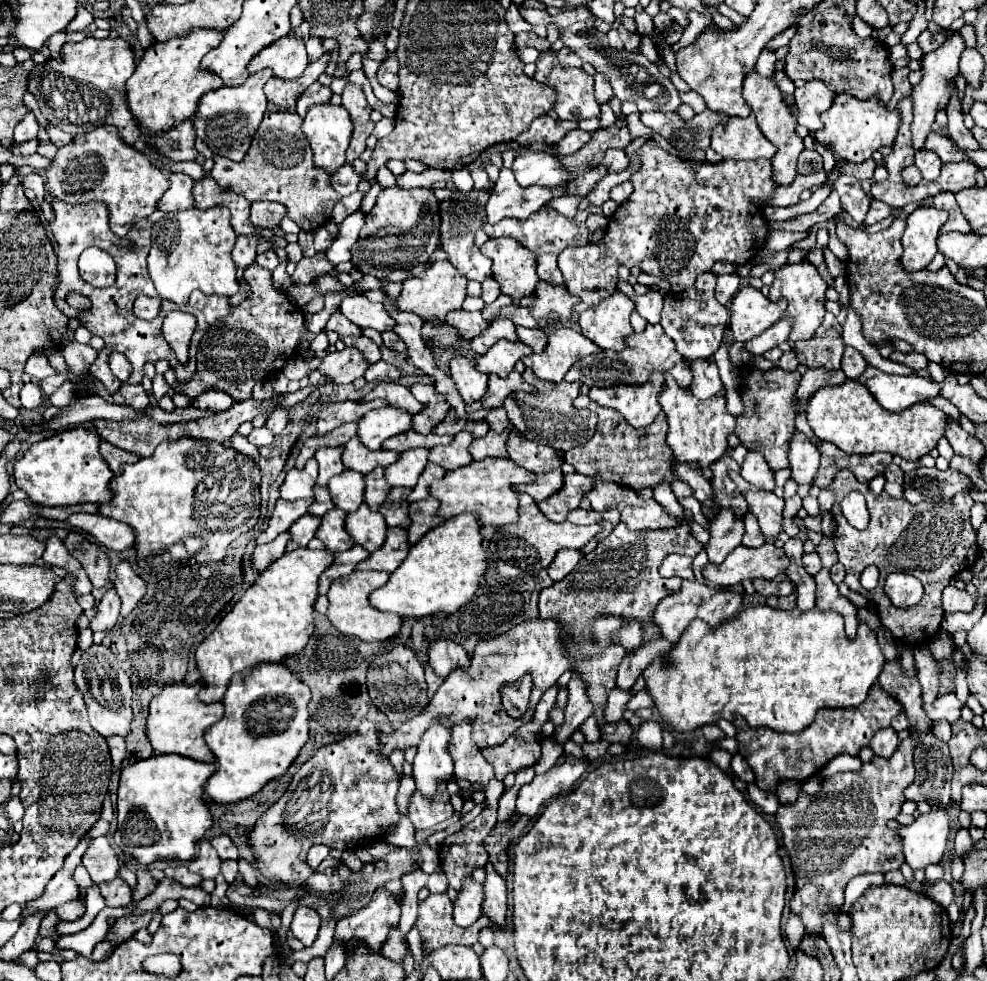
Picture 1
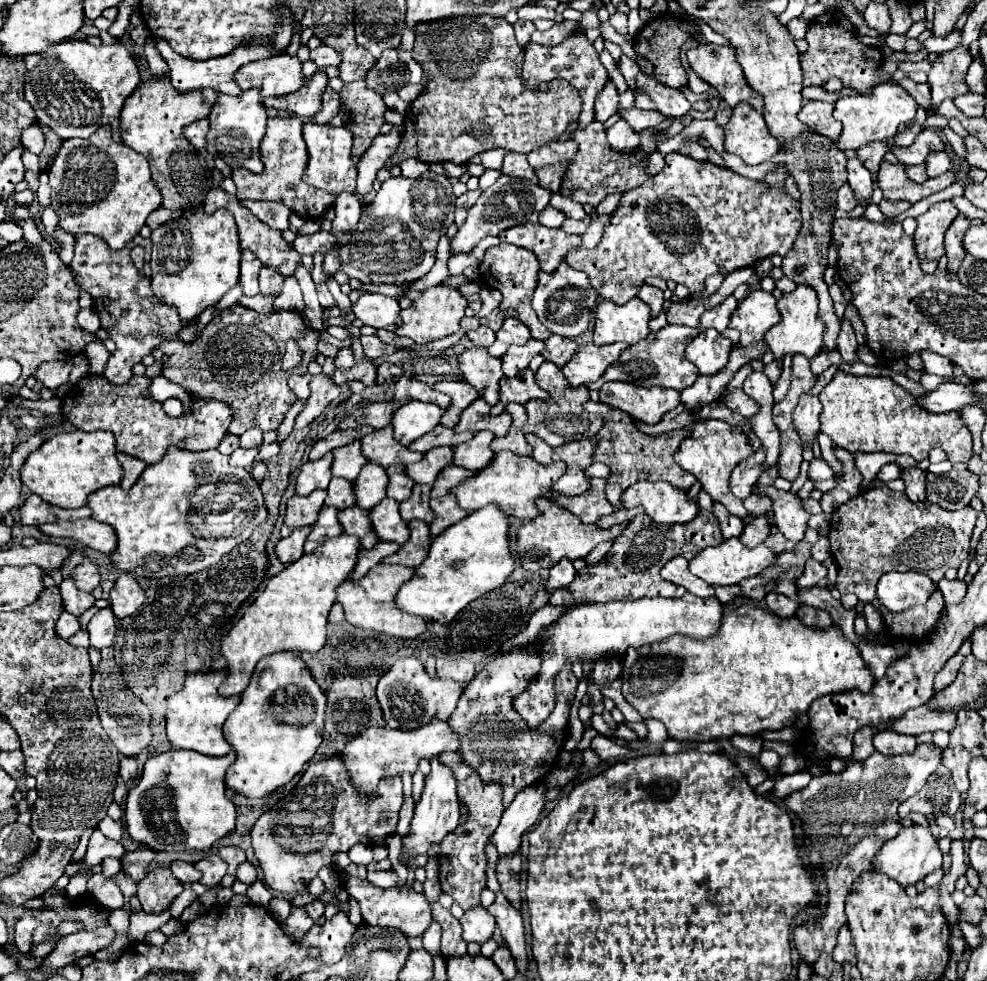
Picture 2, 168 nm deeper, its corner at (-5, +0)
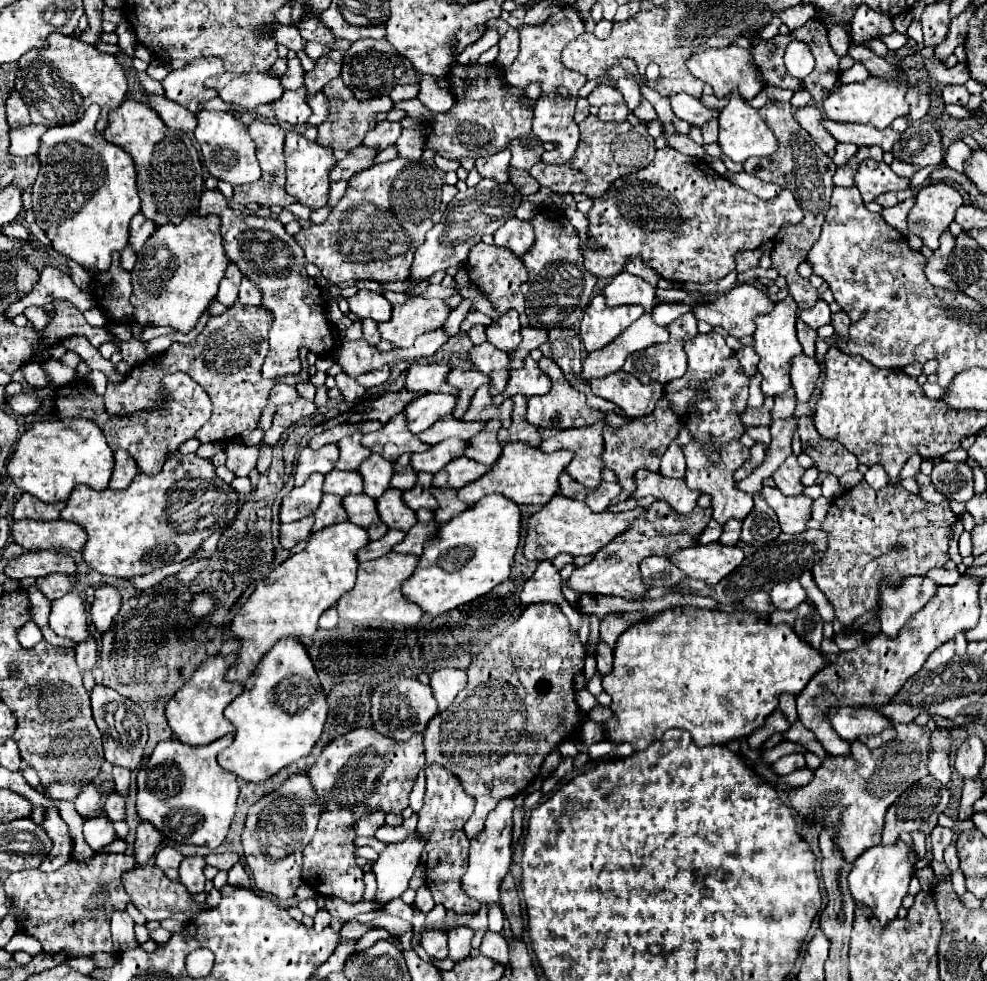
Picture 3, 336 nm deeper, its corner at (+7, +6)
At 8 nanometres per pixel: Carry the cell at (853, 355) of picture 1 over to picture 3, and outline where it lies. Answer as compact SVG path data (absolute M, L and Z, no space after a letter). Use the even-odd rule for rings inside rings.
M819 298L819 302L815 302L815 306L803 310L803 312L799 314L799 318L801 318L805 324L809 324L813 330L817 330L819 326L831 322L829 304L827 304L823 298Z

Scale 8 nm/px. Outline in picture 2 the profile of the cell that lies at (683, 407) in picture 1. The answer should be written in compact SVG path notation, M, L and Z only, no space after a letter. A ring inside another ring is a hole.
M705 420L705 422L697 422L695 428L691 430L691 436L687 436L687 440L683 440L679 450L675 452L675 462L683 470L697 476L697 480L701 482L705 492L715 502L721 502L731 514L745 518L747 510L743 508L743 502L739 498L735 498L729 490L729 476L731 476L731 470L735 468L735 464L739 464L749 454L751 454L751 448L739 426L727 424L725 420Z

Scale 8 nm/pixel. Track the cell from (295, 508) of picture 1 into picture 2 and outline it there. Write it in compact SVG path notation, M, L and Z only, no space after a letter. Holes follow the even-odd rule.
M315 490L309 496L293 496L287 500L287 512L285 520L281 526L281 536L287 538L295 528L301 526L311 526L317 518L317 512L323 506L327 492L325 490Z

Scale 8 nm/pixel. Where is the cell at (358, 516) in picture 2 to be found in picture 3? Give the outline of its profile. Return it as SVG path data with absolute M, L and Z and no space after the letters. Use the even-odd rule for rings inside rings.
M365 494L357 496L347 496L343 498L343 506L349 514L349 520L367 528L371 540L379 540L387 534L387 526L383 526L383 520L379 518L375 510L375 498L367 498Z

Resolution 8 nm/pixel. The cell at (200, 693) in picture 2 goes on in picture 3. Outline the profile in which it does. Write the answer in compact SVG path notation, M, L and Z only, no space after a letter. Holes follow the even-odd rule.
M235 654L229 656L209 656L191 676L191 680L169 700L167 704L167 722L173 734L189 746L205 746L217 738L235 730L231 722L223 716L227 704L243 692L243 682L227 682L225 674L233 666Z

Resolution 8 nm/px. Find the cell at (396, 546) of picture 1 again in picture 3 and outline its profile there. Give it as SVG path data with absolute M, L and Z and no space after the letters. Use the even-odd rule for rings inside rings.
M421 508L417 512L417 524L407 532L405 540L401 544L397 544L393 548L393 552L401 552L401 554L421 554L425 542L433 540L437 536L439 524L435 522L435 512Z

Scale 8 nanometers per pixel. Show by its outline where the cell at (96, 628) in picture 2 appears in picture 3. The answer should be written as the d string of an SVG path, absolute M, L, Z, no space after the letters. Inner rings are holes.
M91 638L87 642L81 642L75 646L75 658L81 672L91 672L97 662L97 640Z

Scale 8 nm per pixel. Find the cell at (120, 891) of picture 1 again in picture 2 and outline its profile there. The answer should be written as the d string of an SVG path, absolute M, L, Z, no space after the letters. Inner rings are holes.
M141 846L141 850L135 850L135 852L127 852L121 860L121 872L131 876L135 882L147 874L147 864L153 858L155 858L155 852L147 846Z

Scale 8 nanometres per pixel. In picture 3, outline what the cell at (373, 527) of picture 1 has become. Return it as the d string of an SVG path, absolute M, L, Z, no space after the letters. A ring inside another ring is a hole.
M389 488L381 498L377 498L377 510L379 510L381 520L389 528L397 528L397 530L407 532L417 522L415 510L411 510L403 502L403 492L395 490L395 488Z

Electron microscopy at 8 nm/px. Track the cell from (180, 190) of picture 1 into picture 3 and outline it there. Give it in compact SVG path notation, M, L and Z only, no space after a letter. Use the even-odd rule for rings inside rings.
M135 214L131 220L131 236L129 236L129 244L133 248L135 254L139 254L139 250L143 248L143 244L147 242L147 238L155 232L155 224L147 218L143 218L143 214Z

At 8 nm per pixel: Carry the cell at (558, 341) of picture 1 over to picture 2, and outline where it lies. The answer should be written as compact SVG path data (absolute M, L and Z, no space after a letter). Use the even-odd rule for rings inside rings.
M581 344L579 352L571 356L571 360L561 368L569 386L581 386L587 382L595 382L609 364L619 358L619 352L625 350L627 344L609 344L609 346L595 346L595 344Z

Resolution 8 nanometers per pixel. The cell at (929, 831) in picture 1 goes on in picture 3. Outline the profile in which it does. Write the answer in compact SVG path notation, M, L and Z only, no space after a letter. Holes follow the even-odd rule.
M899 840L895 846L871 846L853 862L853 870L849 872L849 892L855 900L855 904L865 904L873 910L873 916L887 924L897 918L897 912L901 908L903 898L907 896L909 880L911 880L911 868L915 866L917 856L907 848L903 840Z

